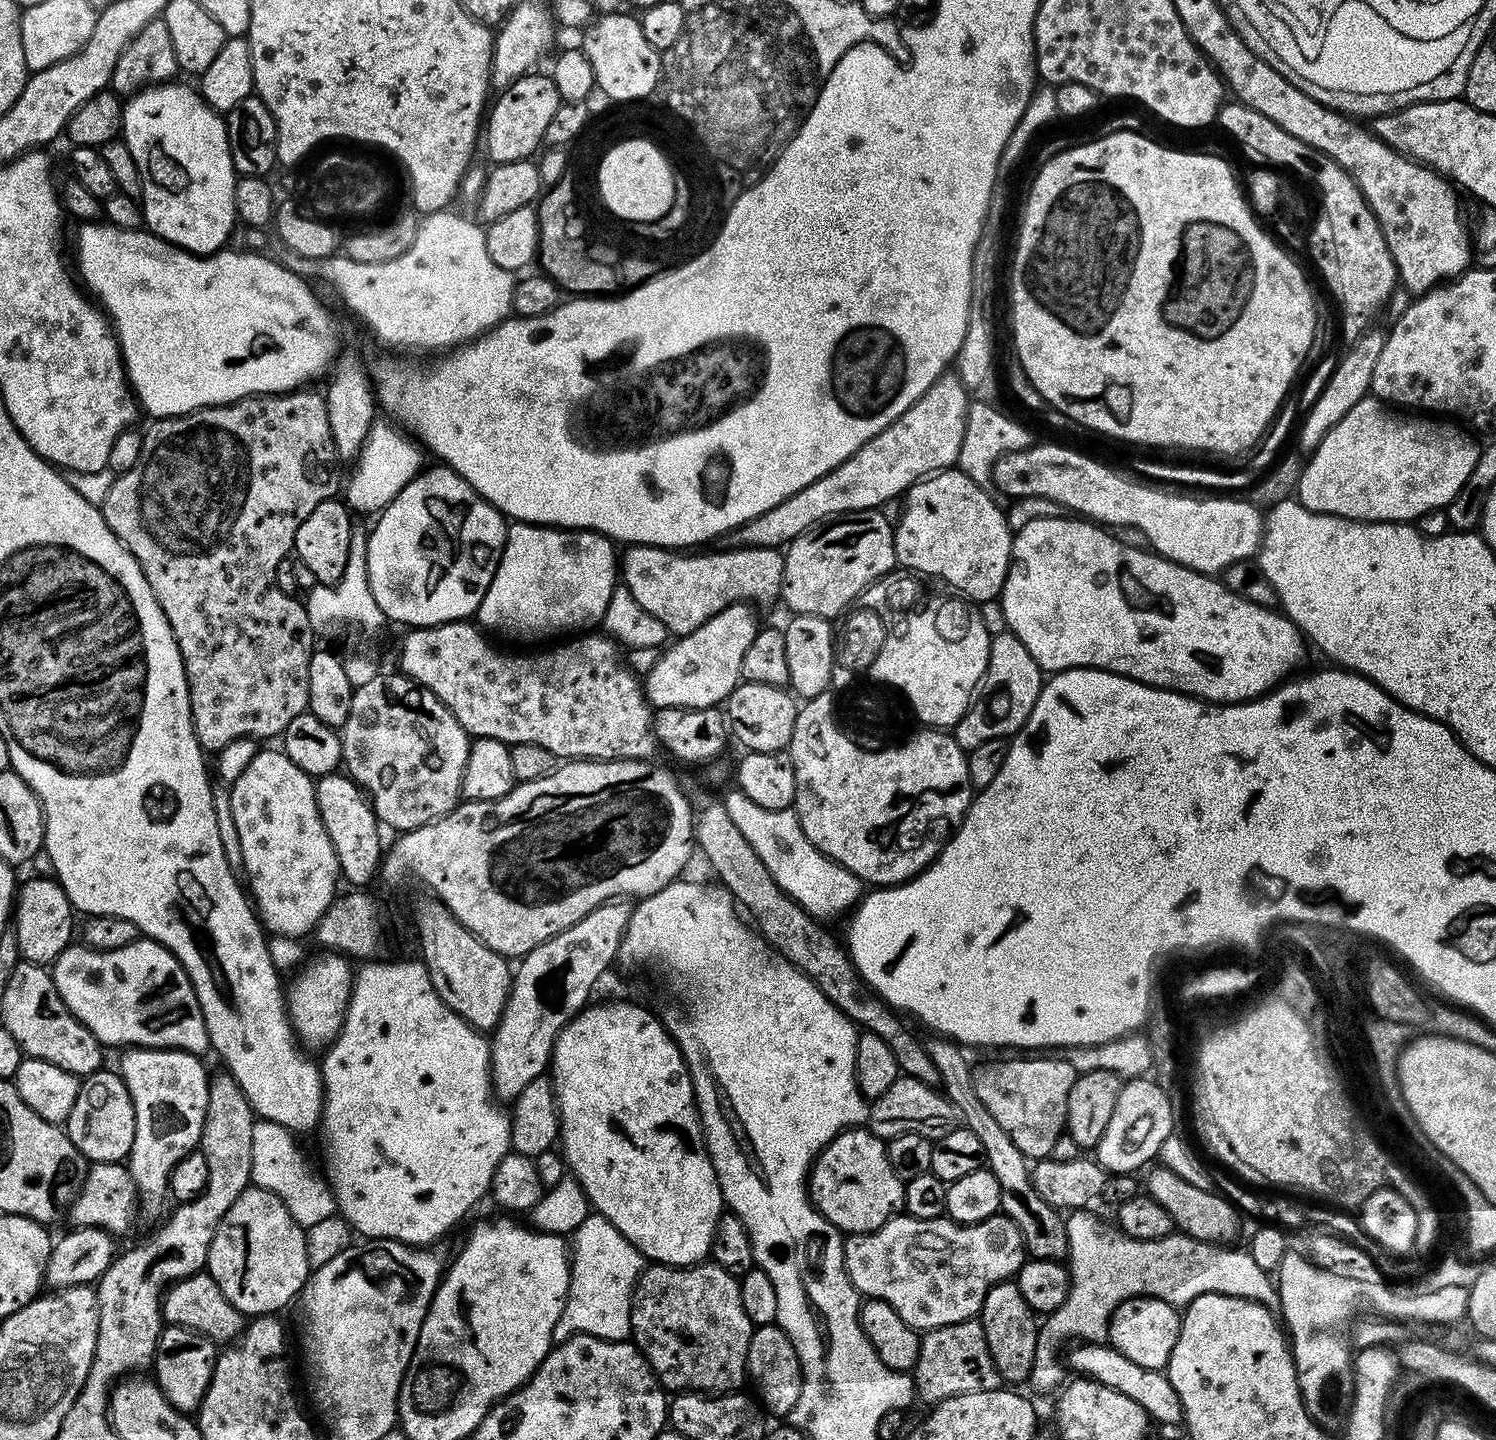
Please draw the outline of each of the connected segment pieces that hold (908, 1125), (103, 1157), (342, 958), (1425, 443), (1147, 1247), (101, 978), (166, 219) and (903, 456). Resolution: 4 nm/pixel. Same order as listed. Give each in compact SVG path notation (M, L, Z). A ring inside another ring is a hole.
M901 1074L878 1099L871 1101L868 1109L867 1129L887 1142L898 1134L922 1134L932 1141L950 1134L950 1130L961 1127L960 1111L948 1101L943 1091L933 1085L918 1082L918 1078L910 1078Z
M101 1070L83 1077L78 1098L66 1125L70 1142L92 1164L119 1164L127 1161L134 1146L134 1102L119 1071Z
M327 950L319 954L321 956L314 957L312 961L309 959L291 977L292 985L287 985L286 988L286 1007L292 1030L301 1045L309 1049L320 1047L323 1049L331 1045L339 1034L340 1027L344 1024L344 1015L348 1013L348 999L352 996L354 979L354 968L348 965L350 960L347 955Z
M1365 398L1362 402L1358 402L1354 406L1354 410L1350 410L1350 414L1346 414L1346 418L1342 418L1342 422L1338 422L1338 426L1334 426L1334 430L1330 430L1330 434L1326 434L1326 438L1322 438L1322 442L1316 447L1315 452L1307 457L1303 471L1300 473L1298 485L1300 503L1307 506L1312 512L1341 516L1347 520L1366 520L1369 522L1415 522L1418 517L1430 510L1447 509L1448 503L1466 486L1470 474L1474 474L1474 466L1480 457L1480 448L1462 429L1455 428L1452 424L1443 424L1440 420L1443 419L1425 418L1420 414L1405 414L1403 411L1389 406L1385 401L1375 398Z
M1072 1210L1067 1213L1064 1221L1066 1238L1068 1239L1068 1252L1066 1255L1066 1269L1070 1277L1070 1283L1068 1286L1068 1293L1065 1295L1065 1300L1052 1312L1047 1313L1043 1317L1042 1323L1039 1325L1036 1333L1036 1353L1034 1354L1034 1366L1032 1367L1032 1374L1030 1377L1030 1384L1033 1384L1040 1392L1048 1392L1052 1387L1055 1389L1057 1386L1063 1385L1066 1380L1065 1365L1062 1363L1062 1352L1060 1356L1060 1347L1063 1346L1064 1340L1076 1340L1072 1342L1083 1342L1086 1344L1104 1344L1108 1338L1108 1320L1112 1317L1112 1312L1119 1304L1126 1302L1130 1298L1135 1296L1153 1296L1158 1298L1162 1302L1167 1304L1174 1304L1177 1306L1187 1306L1191 1300L1198 1298L1202 1294L1206 1294L1209 1290L1213 1292L1223 1292L1225 1294L1231 1293L1232 1288L1232 1276L1237 1276L1238 1279L1244 1280L1248 1276L1248 1268L1252 1264L1251 1251L1240 1249L1240 1246L1221 1246L1214 1243L1204 1243L1200 1240L1196 1240L1194 1237L1185 1236L1183 1234L1173 1234L1170 1236L1164 1236L1161 1240L1131 1240L1129 1236L1121 1234L1119 1231L1113 1230L1110 1232L1096 1216L1091 1216L1088 1210Z
M137 938L130 946L122 946L122 950L110 950L109 952L99 952L85 946L83 943L76 942L66 950L62 950L62 954L58 954L56 961L50 965L50 971L52 973L52 981L62 998L62 1002L66 1002L69 1010L90 1029L94 1034L94 1038L98 1038L101 1044L105 1046L124 1044L120 1046L131 1046L133 1048L177 1048L183 1052L194 1052L197 1054L204 1054L204 1051L206 1053L209 1051L208 1031L206 1030L204 1015L202 1014L202 1006L198 1002L196 993L190 990L186 970L178 962L176 955L169 948L162 947L157 940Z
M165 82L162 84L149 84L135 92L124 100L124 126L122 129L122 139L126 146L130 146L130 154L134 154L134 162L138 162L138 170L142 178L142 207L144 210L144 224L157 236L164 240L184 248L188 252L195 252L198 256L208 256L211 252L219 252L225 247L228 235L232 232L232 227L237 227L236 207L234 206L234 186L238 179L238 173L232 155L230 154L230 142L228 141L228 126L225 117L205 102L203 96L195 87L187 88L184 84L177 82Z
M945 374L938 377L930 386L930 390L926 390L926 394L922 394L922 398L918 398L918 402L914 402L914 406L910 406L910 410L906 410L897 420L890 422L890 426L883 428L877 436L870 438L870 442L866 442L853 456L846 458L846 462L842 462L822 478L810 482L810 486L798 490L798 494L790 494L790 498L778 502L778 506L774 506L774 510L766 510L766 514L758 514L758 518L732 529L727 533L727 543L734 548L783 549L808 528L814 528L829 518L867 508L879 509L884 506L880 504L886 503L887 500L892 500L895 496L903 497L908 489L917 484L919 480L951 469L957 463L959 452L962 450L969 403L969 389L965 388L958 375Z

